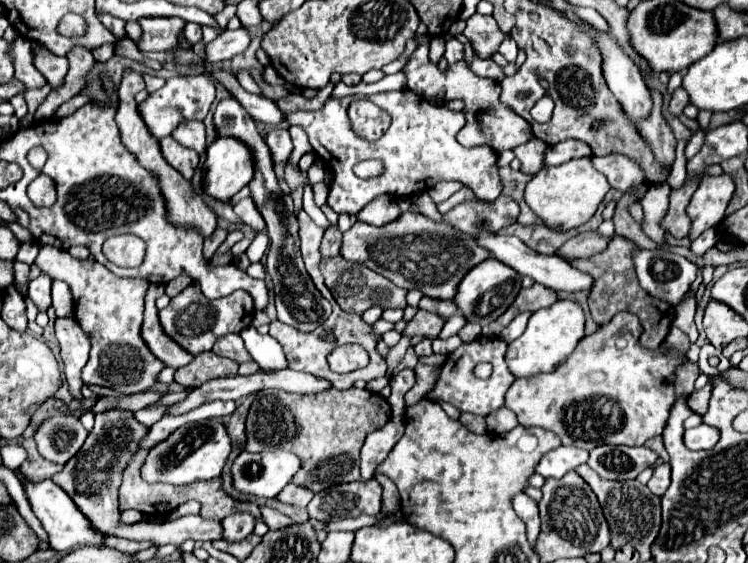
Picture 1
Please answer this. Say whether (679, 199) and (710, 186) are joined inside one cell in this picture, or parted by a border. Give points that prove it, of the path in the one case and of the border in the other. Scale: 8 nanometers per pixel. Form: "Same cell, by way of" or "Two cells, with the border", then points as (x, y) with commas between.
Two cells, with the border (688, 236), (691, 220), (686, 210), (693, 193), (695, 193), (700, 185), (700, 179)

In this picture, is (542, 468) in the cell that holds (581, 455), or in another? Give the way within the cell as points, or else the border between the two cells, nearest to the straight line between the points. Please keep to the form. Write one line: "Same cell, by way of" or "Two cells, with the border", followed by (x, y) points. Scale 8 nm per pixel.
Same cell, by way of (558, 466)

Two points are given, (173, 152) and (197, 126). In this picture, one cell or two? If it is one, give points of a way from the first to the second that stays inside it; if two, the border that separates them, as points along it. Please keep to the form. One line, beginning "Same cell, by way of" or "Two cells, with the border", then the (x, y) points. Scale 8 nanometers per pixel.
Two cells, with the border (171, 136), (173, 136), (173, 139), (175, 141), (178, 141), (185, 147), (194, 149), (198, 154), (200, 154)

